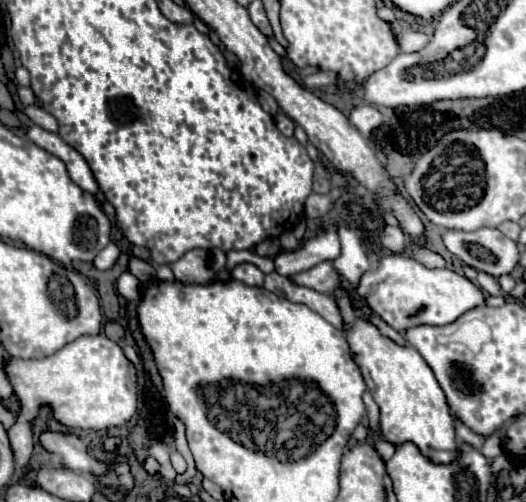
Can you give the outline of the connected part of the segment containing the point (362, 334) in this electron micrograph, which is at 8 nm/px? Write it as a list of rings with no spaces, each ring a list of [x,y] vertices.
[[[337,290],[337,294],[337,304],[343,310],[343,320],[347,322],[345,338],[351,346],[357,366],[361,368],[365,384],[381,410],[381,436],[395,446],[413,442],[421,454],[435,464],[451,464],[457,460],[459,440],[455,434],[455,418],[447,404],[445,392],[441,390],[433,370],[427,366],[423,356],[411,346],[403,348],[381,336],[375,326],[353,314],[345,290]]]

